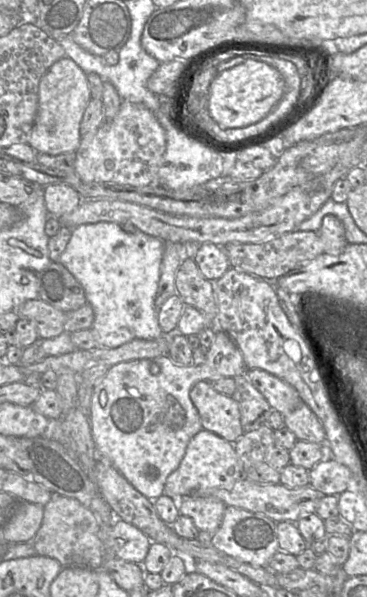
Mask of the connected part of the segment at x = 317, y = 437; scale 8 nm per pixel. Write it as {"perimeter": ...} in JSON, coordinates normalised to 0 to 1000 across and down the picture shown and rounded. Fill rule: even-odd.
{"perimeter":[[[828,675],[771,695],[779,714],[809,737],[883,745],[886,720],[858,692]]]}

